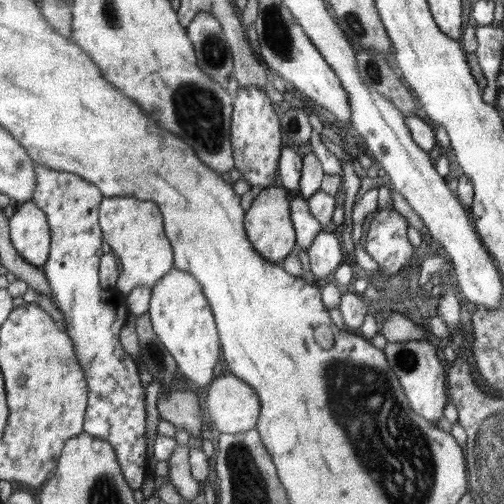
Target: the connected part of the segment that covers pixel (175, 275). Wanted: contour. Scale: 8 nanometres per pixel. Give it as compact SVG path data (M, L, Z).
M172 266L172 270L151 289L147 316L153 332L173 357L180 372L200 388L208 386L214 378L214 367L220 361L221 347L213 313L198 280Z

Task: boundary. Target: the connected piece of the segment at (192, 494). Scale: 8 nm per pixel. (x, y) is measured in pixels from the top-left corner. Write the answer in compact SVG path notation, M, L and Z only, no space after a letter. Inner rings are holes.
M176 444L176 448L168 463L170 463L170 470L164 481L172 483L176 490L188 501L194 500L200 492L200 481L194 479L189 465L190 448Z

